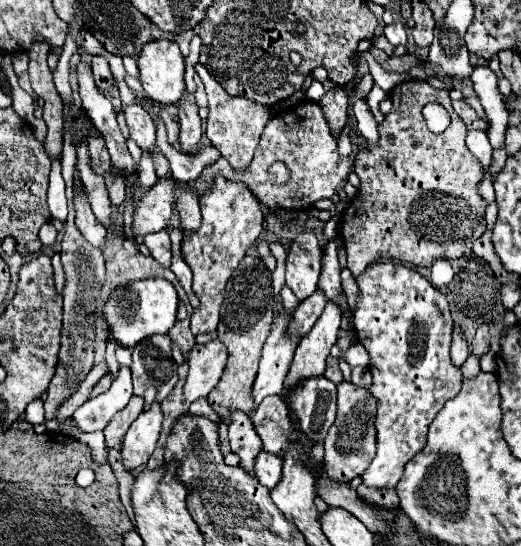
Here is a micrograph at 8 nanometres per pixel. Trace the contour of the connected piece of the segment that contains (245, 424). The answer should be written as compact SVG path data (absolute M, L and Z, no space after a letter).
M241 410L231 412L229 442L231 442L231 450L235 454L239 454L241 466L249 468L249 472L253 472L253 460L261 448L261 438L257 436L257 432L253 428L251 418Z

